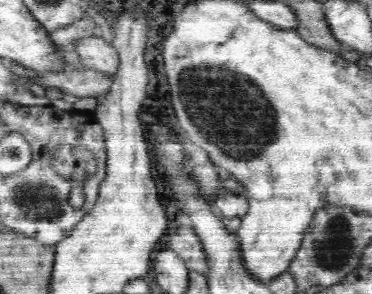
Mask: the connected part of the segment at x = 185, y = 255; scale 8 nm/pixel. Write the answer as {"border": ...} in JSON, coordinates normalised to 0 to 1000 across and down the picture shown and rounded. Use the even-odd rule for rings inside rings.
{"border":[[[500,772],[478,779],[473,799],[462,799],[462,813],[457,813],[457,847],[497,888],[508,918],[546,932],[559,922],[559,884],[548,864],[548,837],[516,779],[500,779]]]}

